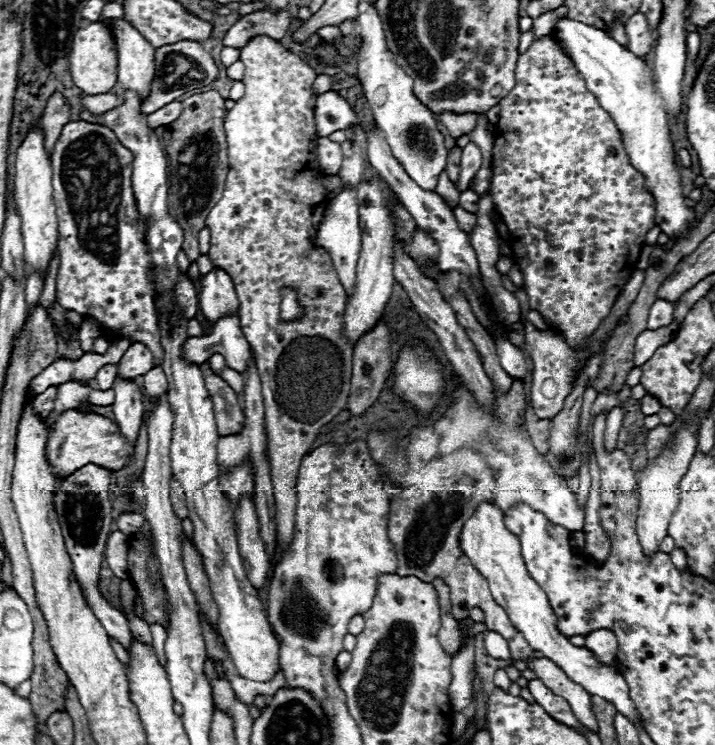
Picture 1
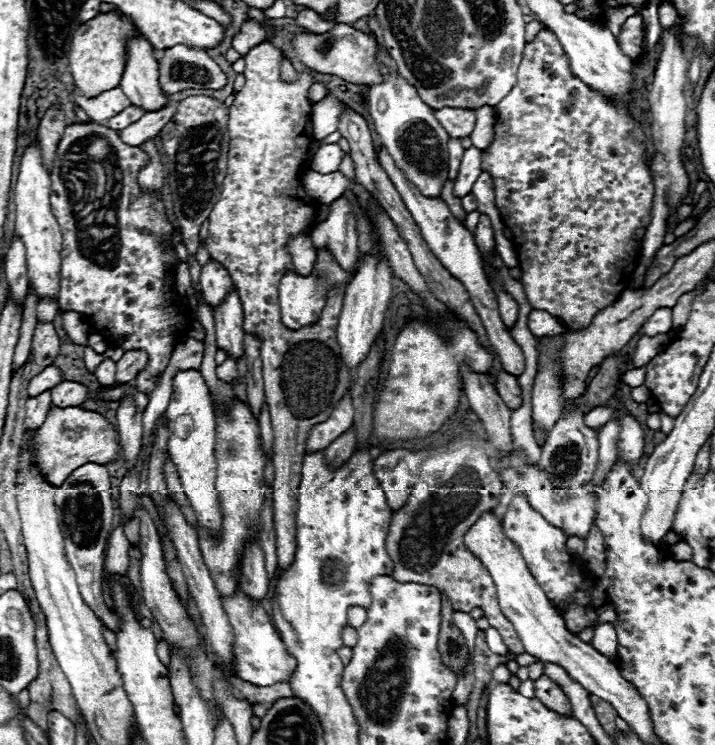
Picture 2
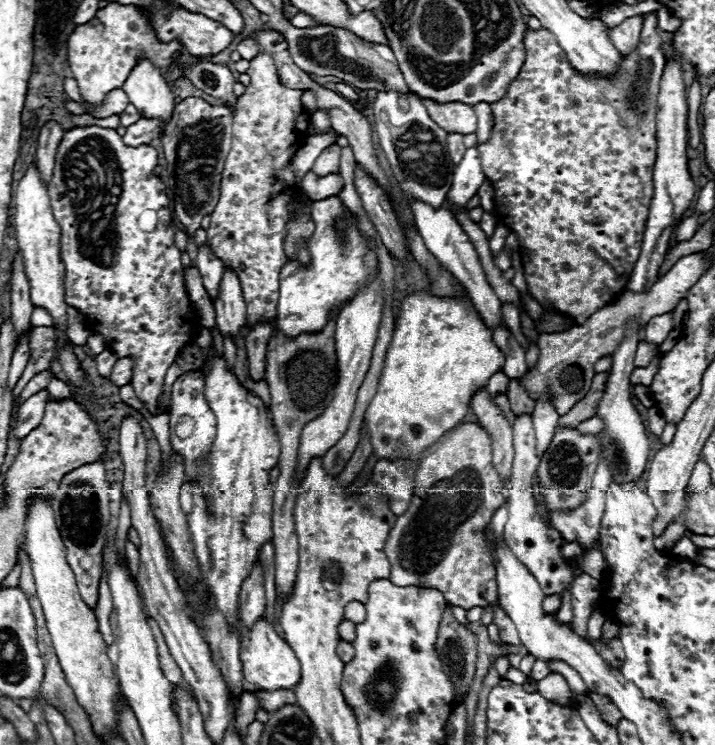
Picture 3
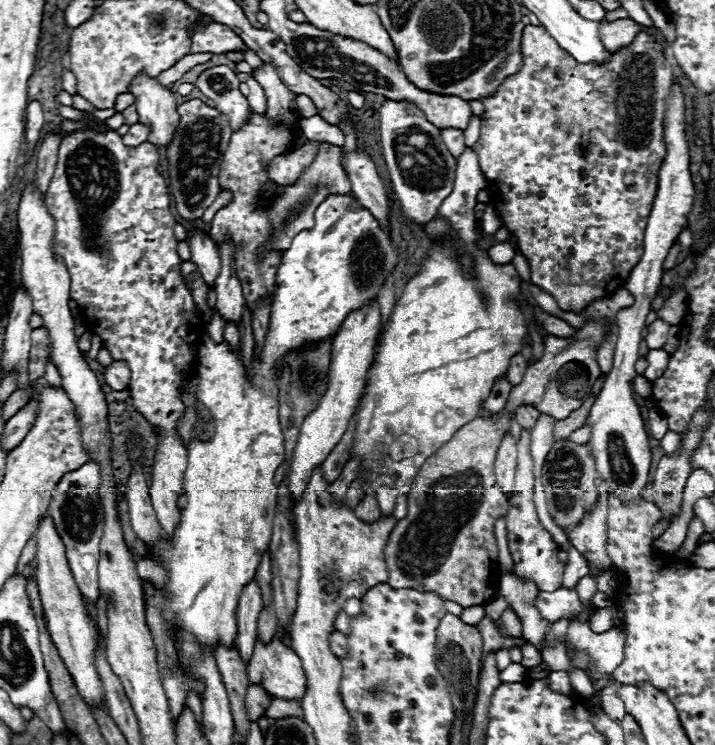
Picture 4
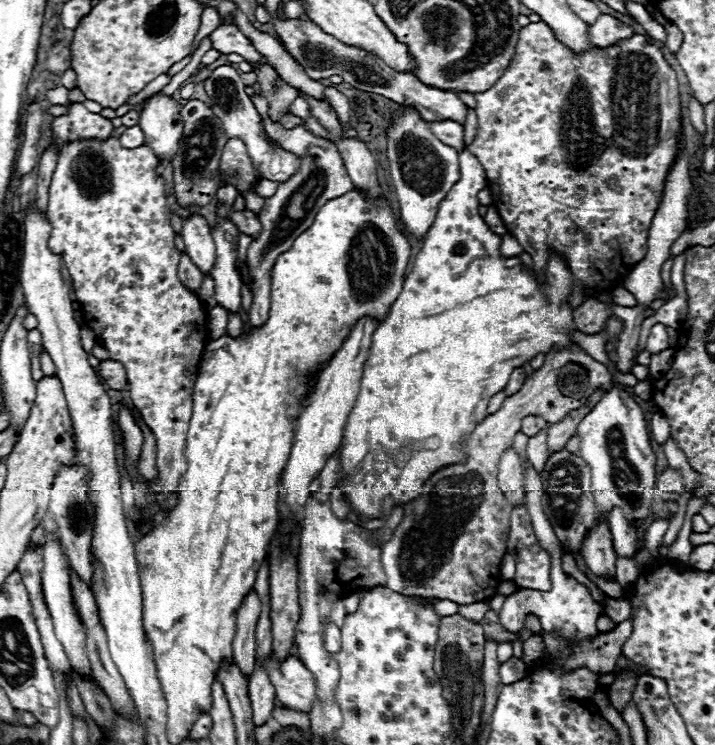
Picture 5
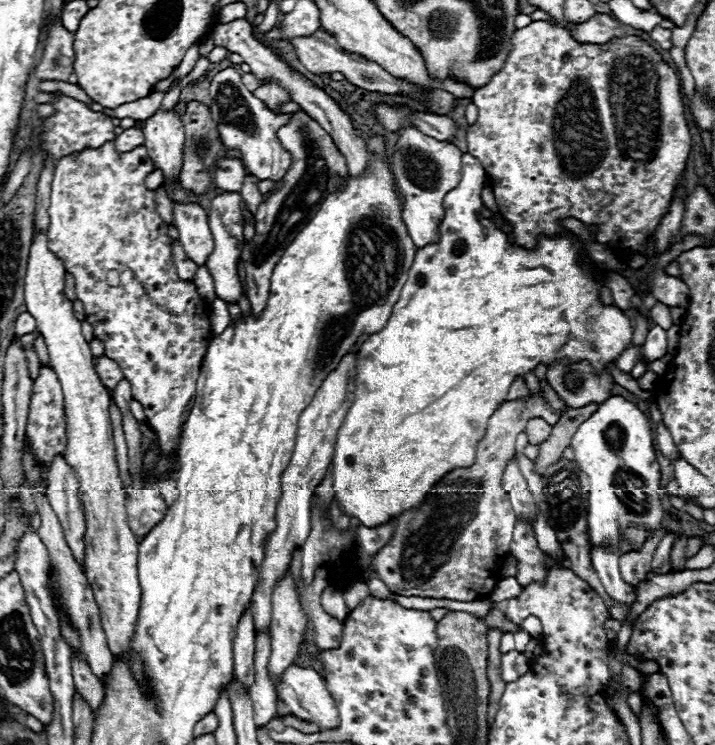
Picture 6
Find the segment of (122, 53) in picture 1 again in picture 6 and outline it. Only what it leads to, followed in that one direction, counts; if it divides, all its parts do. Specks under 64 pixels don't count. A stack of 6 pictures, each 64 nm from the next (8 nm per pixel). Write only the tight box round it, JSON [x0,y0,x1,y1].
[144,110,184,186]

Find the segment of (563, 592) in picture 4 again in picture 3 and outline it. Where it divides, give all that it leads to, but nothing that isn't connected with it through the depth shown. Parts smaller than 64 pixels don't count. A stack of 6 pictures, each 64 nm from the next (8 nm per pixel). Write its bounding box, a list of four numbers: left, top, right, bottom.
[542,594,562,614]

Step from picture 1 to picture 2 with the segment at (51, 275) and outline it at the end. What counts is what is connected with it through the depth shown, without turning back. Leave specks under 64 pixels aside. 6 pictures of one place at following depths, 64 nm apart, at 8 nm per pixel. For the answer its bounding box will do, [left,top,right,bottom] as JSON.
[36,298,58,322]

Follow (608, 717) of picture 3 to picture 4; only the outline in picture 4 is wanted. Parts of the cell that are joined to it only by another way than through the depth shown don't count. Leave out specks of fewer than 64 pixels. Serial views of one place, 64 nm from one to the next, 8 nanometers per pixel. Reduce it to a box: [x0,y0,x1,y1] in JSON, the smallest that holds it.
[600,684,626,720]

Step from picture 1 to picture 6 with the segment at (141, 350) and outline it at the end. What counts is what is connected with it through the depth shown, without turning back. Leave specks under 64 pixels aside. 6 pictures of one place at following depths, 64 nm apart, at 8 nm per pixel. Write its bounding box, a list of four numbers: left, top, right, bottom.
[96,356,124,388]

